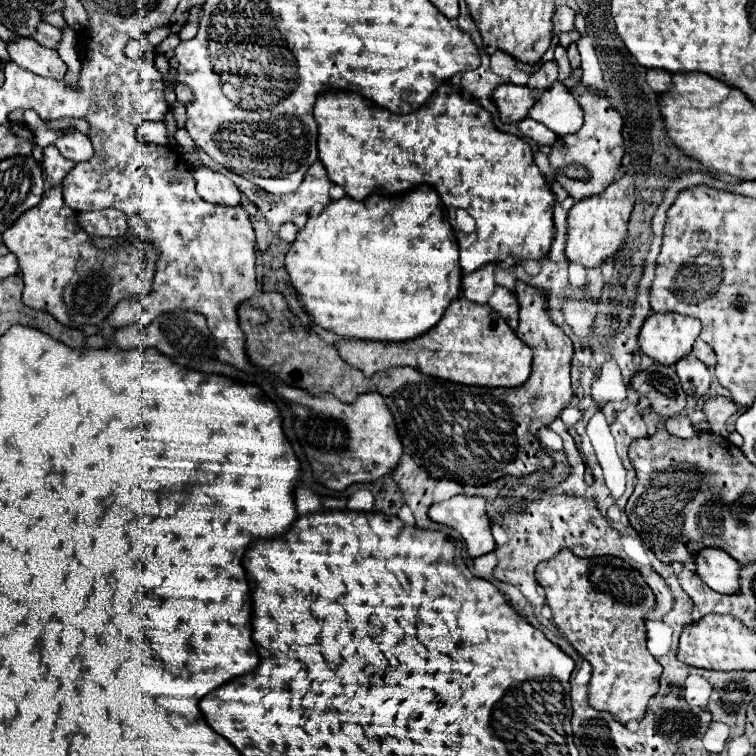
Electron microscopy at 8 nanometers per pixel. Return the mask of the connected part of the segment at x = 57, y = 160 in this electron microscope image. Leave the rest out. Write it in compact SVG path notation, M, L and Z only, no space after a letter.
M48 146L48 148L44 150L44 160L42 160L42 164L44 164L44 172L46 172L48 184L54 186L54 184L60 184L60 182L64 180L64 176L74 168L76 162L60 156L60 152L58 152L54 146Z

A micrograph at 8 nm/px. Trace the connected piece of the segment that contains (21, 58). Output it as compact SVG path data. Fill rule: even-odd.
M18 38L18 40L10 42L8 52L12 56L12 62L16 62L18 66L22 66L38 76L62 80L66 74L66 64L58 56L58 52L54 52L50 48L42 48L32 38Z

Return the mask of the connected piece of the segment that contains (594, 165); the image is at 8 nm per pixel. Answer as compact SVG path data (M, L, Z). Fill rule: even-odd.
M582 84L568 88L568 90L570 90L570 94L576 96L576 102L584 110L584 126L574 134L556 138L556 142L552 144L552 152L548 154L548 160L550 160L550 168L552 168L552 180L556 180L564 190L568 190L568 194L574 200L582 200L582 198L604 192L614 182L614 176L616 176L622 156L624 156L622 116L610 106L606 96L594 96ZM568 164L582 164L584 168L588 168L592 178L586 182L578 182L578 180L566 178L564 174L558 174Z

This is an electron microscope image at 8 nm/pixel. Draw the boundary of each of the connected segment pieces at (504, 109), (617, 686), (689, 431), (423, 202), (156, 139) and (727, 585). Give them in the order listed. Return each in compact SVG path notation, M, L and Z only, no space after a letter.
M516 84L498 86L490 98L498 106L500 120L504 124L516 124L524 120L528 116L528 110L534 106L530 90L526 86L516 86Z
M570 550L558 552L552 560L538 564L536 580L546 590L546 604L552 608L552 620L576 652L592 664L592 678L588 684L588 702L594 710L606 710L626 724L630 720L642 720L648 700L658 692L658 680L662 666L646 648L644 616L654 610L654 594L628 562L606 556L586 560L574 556Z
M678 414L678 416L672 416L666 420L666 430L678 438L690 438L696 434L696 430L692 428L692 422L684 416L684 414Z
M418 186L406 194L394 196L394 198L384 198L384 196L370 196L364 202L356 202L348 196L344 196L342 200L330 202L320 216L308 218L306 226L298 232L294 244L290 246L290 252L286 254L284 266L288 270L290 276L290 284L294 286L296 294L300 296L300 302L304 306L304 310L312 316L312 324L322 326L324 330L330 330L334 334L338 334L340 338L354 338L354 340L380 340L380 342L406 342L416 338L418 334L428 332L430 328L434 328L434 324L438 324L438 320L442 318L444 310L450 306L452 300L456 300L460 296L460 264L458 264L458 244L454 240L454 232L442 212L442 206L438 204L438 194L430 188L430 186Z
M144 122L138 128L138 140L146 142L146 144L168 144L168 136L166 136L166 126L162 122Z
M700 550L696 556L696 572L712 590L720 594L740 592L740 564L722 550Z

